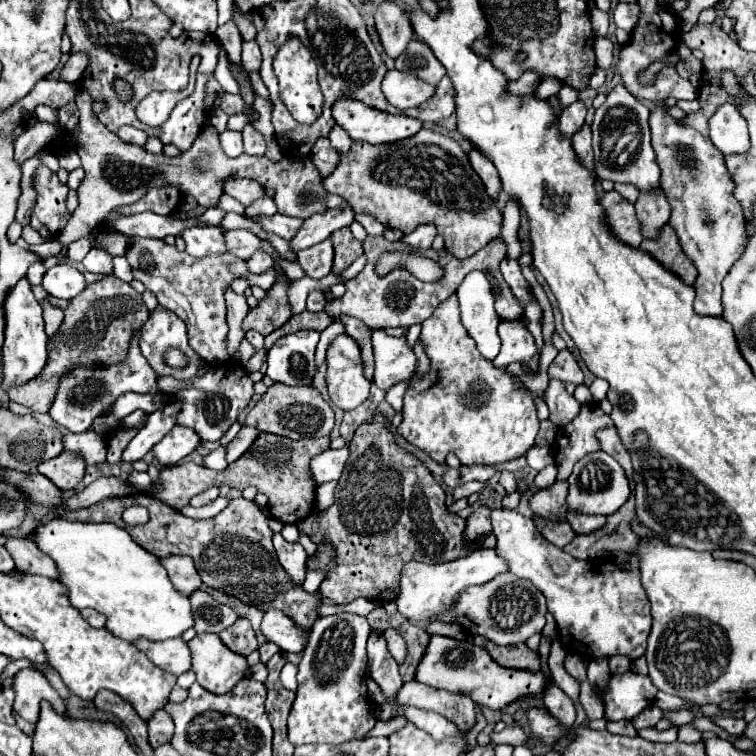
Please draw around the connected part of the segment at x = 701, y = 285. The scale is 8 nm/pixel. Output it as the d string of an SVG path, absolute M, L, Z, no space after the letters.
M660 104L650 114L652 146L662 170L660 184L672 208L670 226L676 230L684 252L698 270L698 278L694 282L694 312L704 316L722 316L722 278L742 254L746 236L744 212L732 196L734 184L732 176L728 176L722 152L706 136L680 126L664 110L666 106Z

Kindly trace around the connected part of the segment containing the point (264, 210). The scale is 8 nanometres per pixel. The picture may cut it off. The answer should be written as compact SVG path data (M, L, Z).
M264 196L256 202L252 203L250 206L246 207L245 214L250 216L255 216L256 214L266 214L271 216L277 212L277 207L272 198Z

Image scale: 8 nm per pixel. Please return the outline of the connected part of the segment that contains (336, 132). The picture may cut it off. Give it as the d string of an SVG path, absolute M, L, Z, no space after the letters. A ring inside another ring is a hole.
M338 124L332 126L332 132L330 132L328 138L330 138L332 146L334 146L338 152L348 152L348 150L350 150L352 140L348 140L348 132L344 132L344 128L340 128Z

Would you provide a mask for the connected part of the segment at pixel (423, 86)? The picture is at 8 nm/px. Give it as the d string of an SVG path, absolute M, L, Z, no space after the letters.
M388 70L382 80L382 92L396 108L416 108L434 94L434 86L400 70Z

